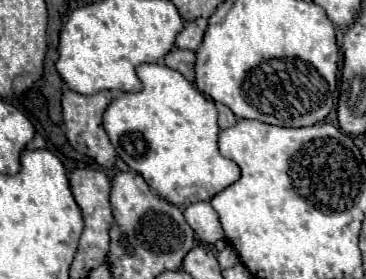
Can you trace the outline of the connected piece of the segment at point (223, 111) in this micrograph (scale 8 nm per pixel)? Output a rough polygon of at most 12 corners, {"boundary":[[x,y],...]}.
{"boundary":[[216,104],[222,130],[238,122],[228,106]]}

